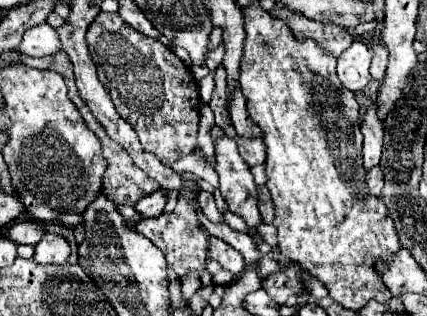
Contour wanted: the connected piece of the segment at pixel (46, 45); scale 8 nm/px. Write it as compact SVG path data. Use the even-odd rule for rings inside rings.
M44 22L24 32L18 52L28 56L48 56L52 52L58 52L60 48L62 44L60 38L56 36L56 30L48 22Z

